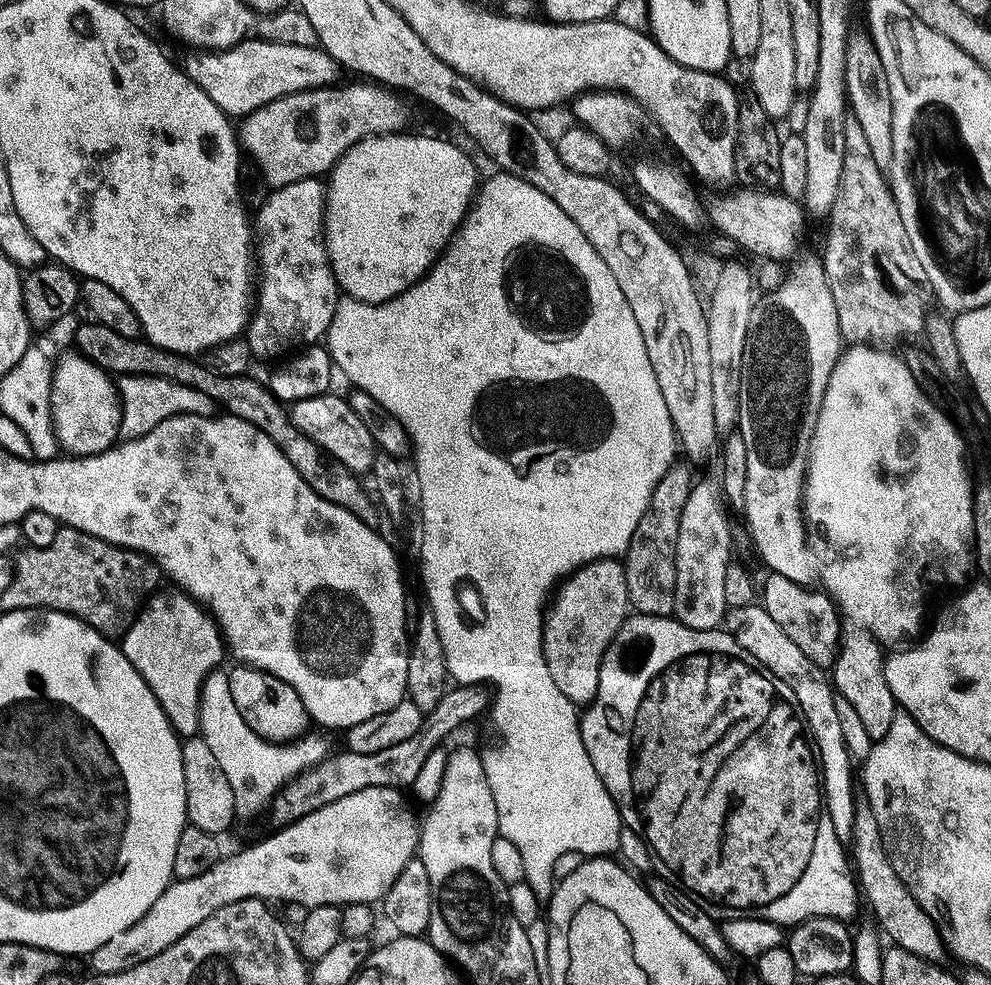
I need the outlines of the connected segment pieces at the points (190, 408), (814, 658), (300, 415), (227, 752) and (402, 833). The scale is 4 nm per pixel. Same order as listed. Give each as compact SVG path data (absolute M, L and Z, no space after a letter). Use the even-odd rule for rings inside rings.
M121 376L118 380L120 393L120 431L125 441L140 440L150 434L162 422L175 416L207 416L217 415L218 406L206 394L198 390L190 390L190 386L175 384L153 376Z
M771 573L764 580L764 600L762 607L782 626L782 631L790 637L790 642L798 645L798 650L810 658L810 662L819 668L831 669L840 653L842 621L838 605L827 591L813 590L811 587L798 585L781 574Z
M327 394L293 403L290 410L292 424L332 459L346 466L356 476L365 477L373 468L374 457L377 454L376 440L370 434L369 427L349 406L347 399L334 395Z
M224 670L212 672L204 683L200 731L236 795L236 815L240 818L258 815L275 796L277 799L297 776L315 768L330 756L327 742L320 736L308 734L291 744L272 744L254 734L254 730L246 726L242 714L238 714L238 706L234 706L228 672Z
M374 787L372 789L363 789L346 798L342 798L334 803L326 805L320 811L289 823L282 832L265 838L261 844L256 844L253 848L248 848L245 852L240 852L237 856L222 858L210 870L206 870L198 878L190 878L189 880L176 880L168 885L168 889L162 894L162 898L158 898L158 902L154 902L154 906L150 906L150 910L142 919L134 926L130 926L130 930L126 930L126 934L122 934L118 941L120 947L120 956L127 962L139 962L149 960L150 958L158 958L158 954L162 954L166 950L170 950L170 946L174 946L174 942L178 942L182 938L186 938L186 934L190 934L190 930L194 930L198 926L202 926L202 922L206 922L206 918L210 918L218 910L222 910L226 906L234 906L238 902L246 902L247 900L263 900L275 904L274 902L282 902L281 904L304 905L308 909L313 908L345 908L350 905L371 904L375 905L383 901L388 895L394 882L401 876L402 870L415 859L421 845L421 831L419 819L416 820L413 814L404 807L403 793L399 789Z

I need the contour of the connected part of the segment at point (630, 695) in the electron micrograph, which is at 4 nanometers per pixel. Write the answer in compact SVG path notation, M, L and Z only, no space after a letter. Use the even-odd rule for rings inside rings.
M639 614L629 615L628 620L622 626L622 630L618 630L617 637L614 638L608 653L605 654L601 666L601 682L598 685L597 698L592 704L588 705L586 711L581 715L580 733L582 734L582 742L594 762L594 770L598 770L598 774L602 778L606 790L620 811L621 823L629 831L644 838L647 846L650 848L654 862L659 860L660 854L662 854L664 860L658 865L659 871L661 873L665 872L663 875L666 877L667 882L675 888L677 893L683 894L688 900L689 898L692 899L691 903L695 907L708 912L709 915L715 917L720 922L750 918L765 920L768 923L779 926L795 926L805 924L807 920L818 916L825 916L831 920L843 920L845 922L852 922L852 919L855 918L858 884L854 879L853 873L851 871L848 873L844 869L846 848L842 841L836 837L835 830L832 829L832 819L824 803L822 772L814 772L812 770L814 776L806 776L810 768L821 767L808 725L805 724L804 715L798 706L798 698L794 694L794 690L790 690L790 686L786 686L786 682L782 682L782 678L770 674L770 670L766 666L762 666L762 662L758 662L758 658L754 658L754 654L742 650L742 646L738 646L738 642L735 638L729 636L727 631L707 631L688 628L687 625L681 623L676 618L643 616ZM712 740L740 740L736 744L736 748L742 748L742 750L734 756L734 760L746 760L746 762L730 762L730 768L728 768L730 776L728 776L726 782L730 782L730 778L734 776L734 782L738 782L734 786L738 790L744 790L744 812L736 814L730 820L730 824L726 824L726 820L722 816L724 798L718 796L718 794L700 792L700 788L708 788L708 784L696 784L696 776L716 778L716 775L719 775L720 771L724 772L724 768L719 764L722 758L716 756L716 748L712 748ZM690 784L692 788L696 788L694 794L688 793ZM674 810L682 810L682 818L680 818L678 828L676 828L676 812ZM812 824L820 824L816 828L816 837L813 840Z

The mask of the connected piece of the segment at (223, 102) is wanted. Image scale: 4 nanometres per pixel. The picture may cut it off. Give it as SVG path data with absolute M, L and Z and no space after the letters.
M249 38L236 48L225 52L192 54L183 71L229 118L243 118L299 92L313 92L316 88L330 88L342 75L338 61L330 58L323 48L272 44L259 38Z

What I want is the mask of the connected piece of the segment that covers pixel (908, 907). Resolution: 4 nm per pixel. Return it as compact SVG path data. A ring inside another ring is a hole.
M870 806L857 807L850 841L850 854L851 857L852 854L855 857L856 878L863 899L865 896L883 935L887 939L889 937L895 947L902 948L916 957L932 963L943 963L944 956L947 957L948 954L947 945L937 925L910 894L904 880L897 874L892 860L887 856L878 820L874 818L874 810Z

